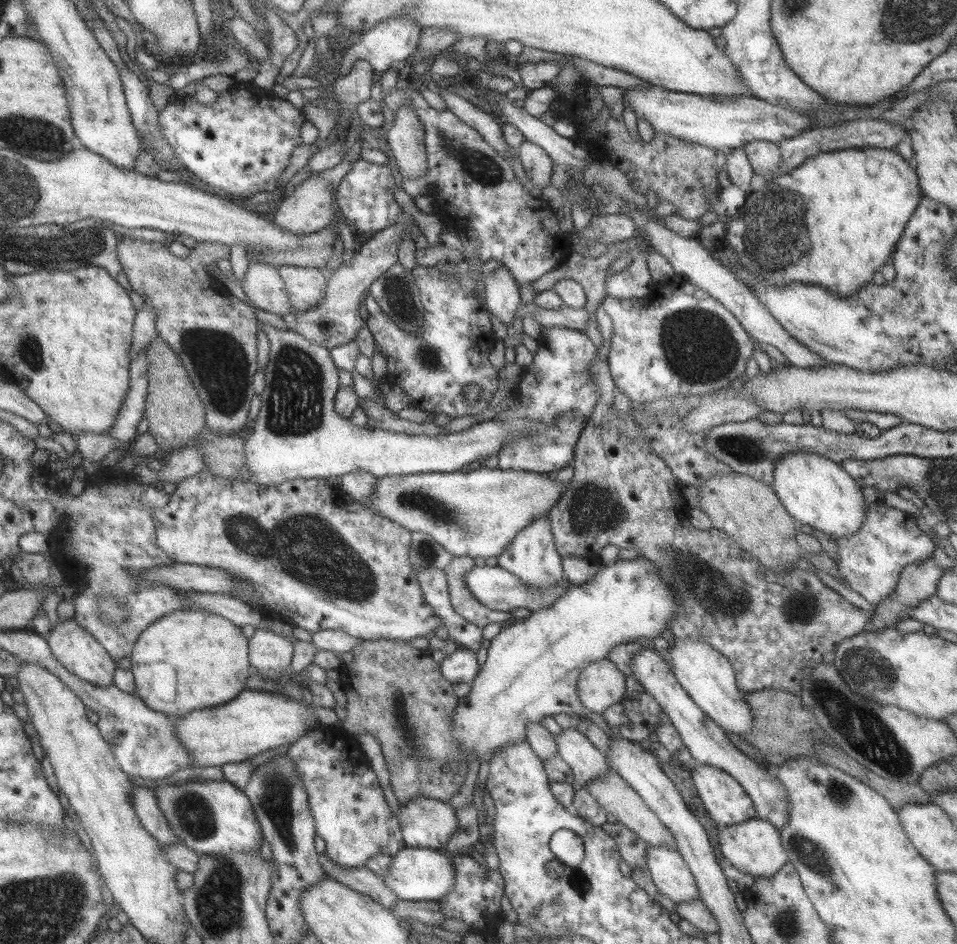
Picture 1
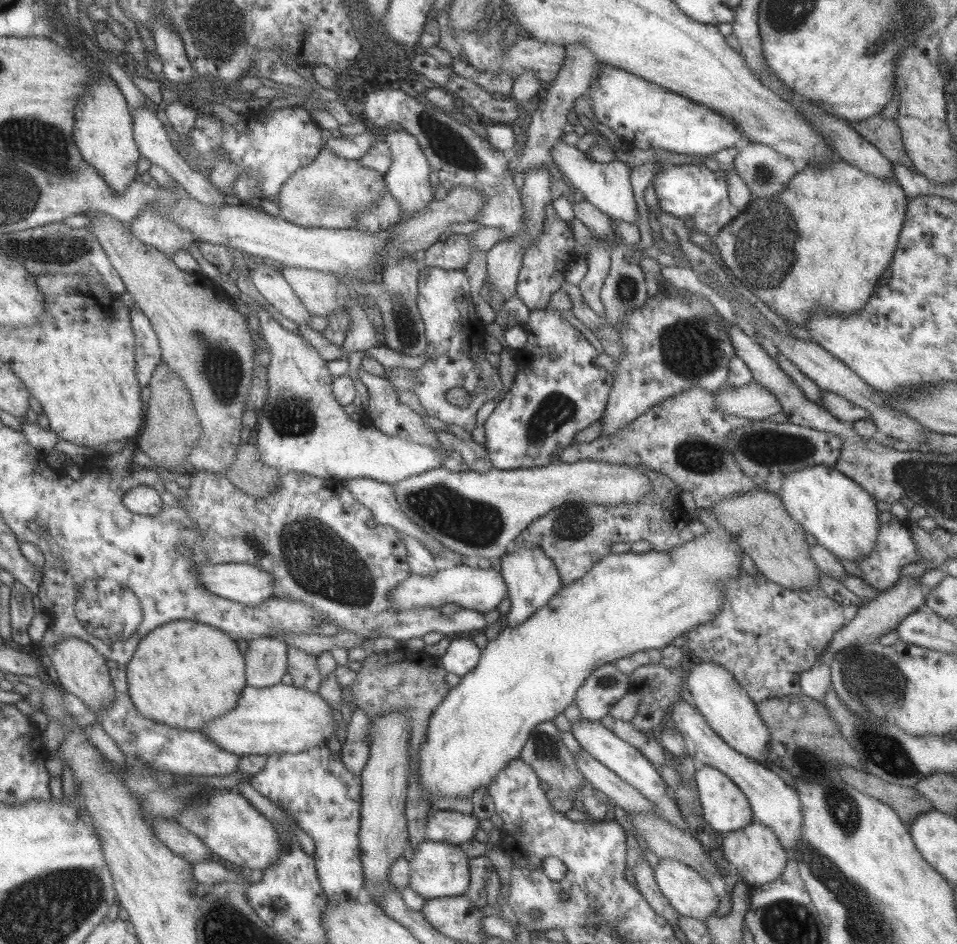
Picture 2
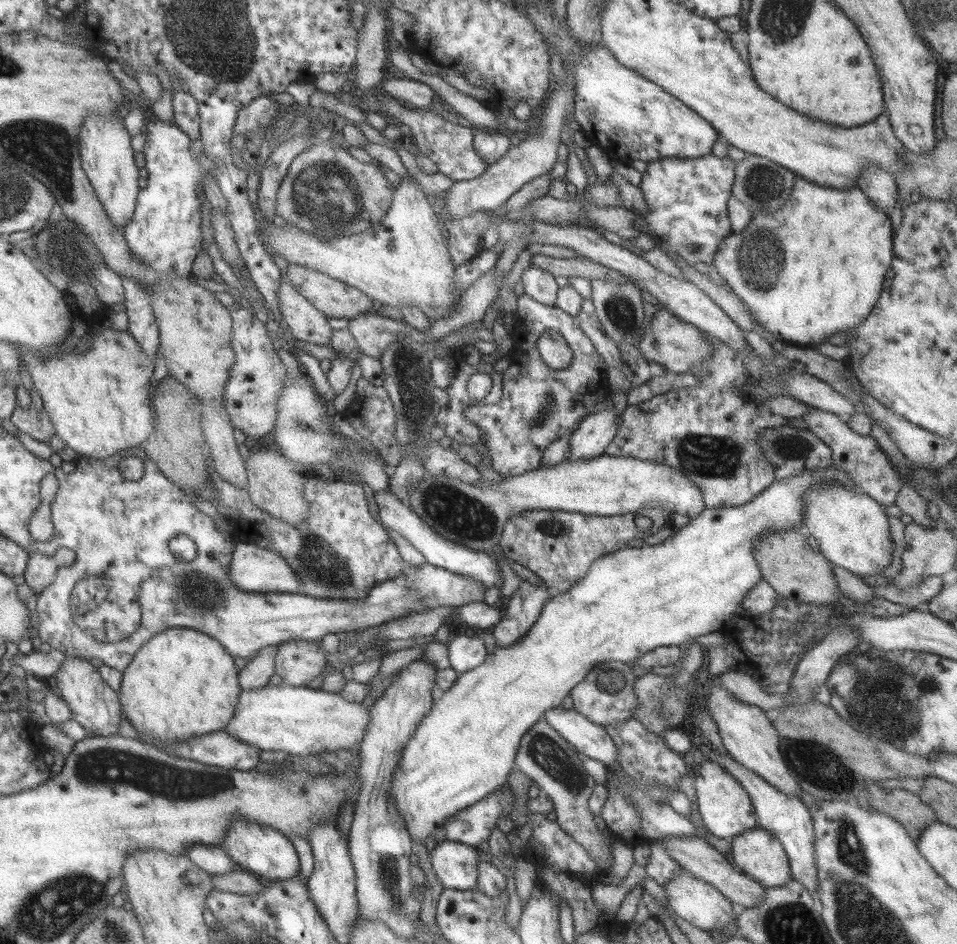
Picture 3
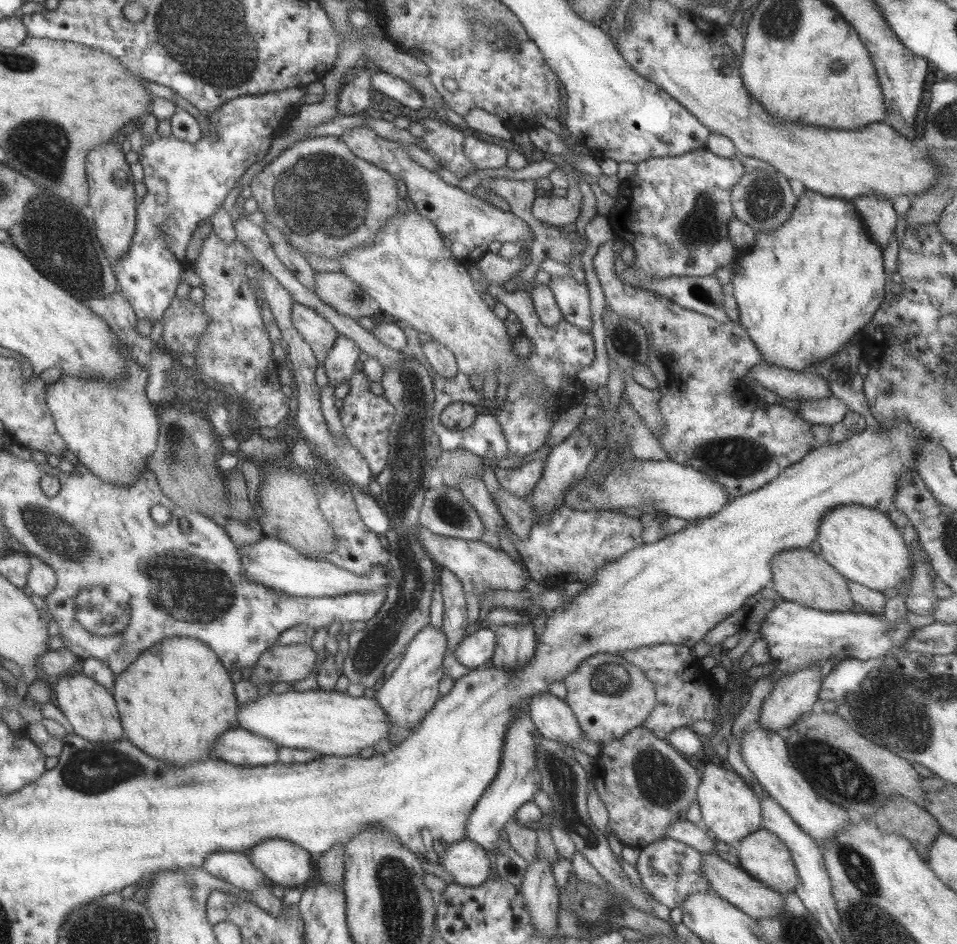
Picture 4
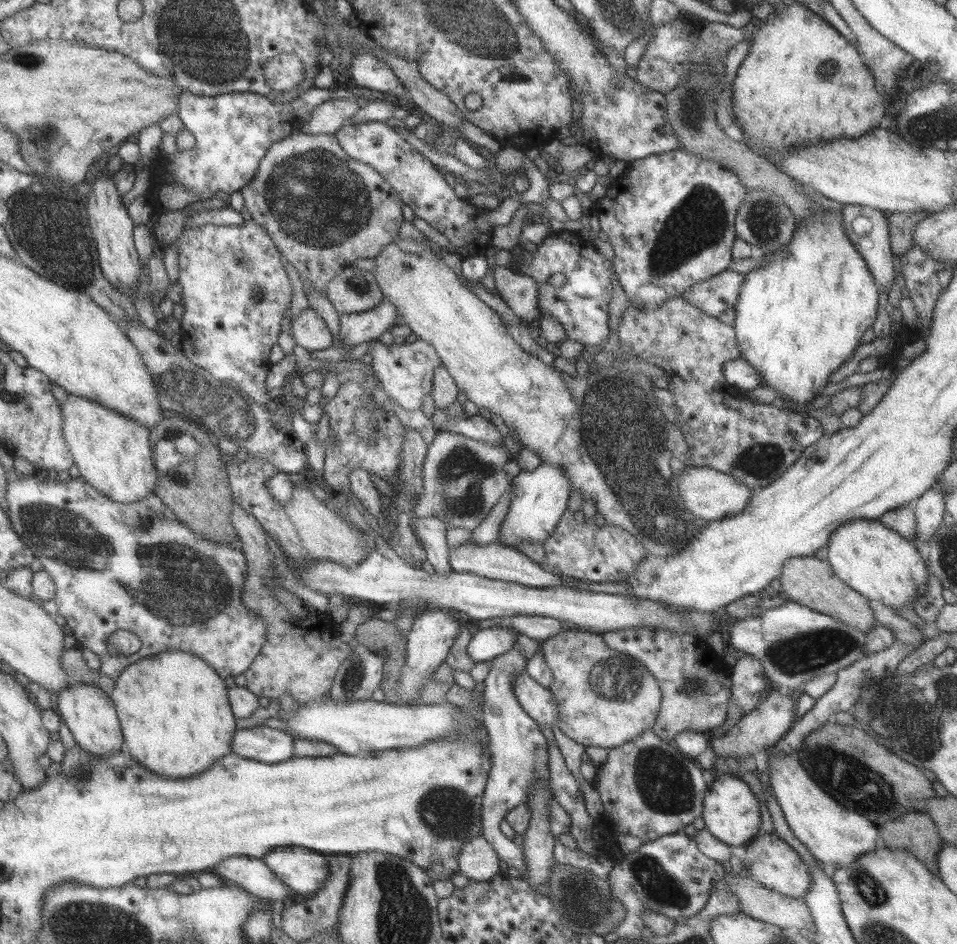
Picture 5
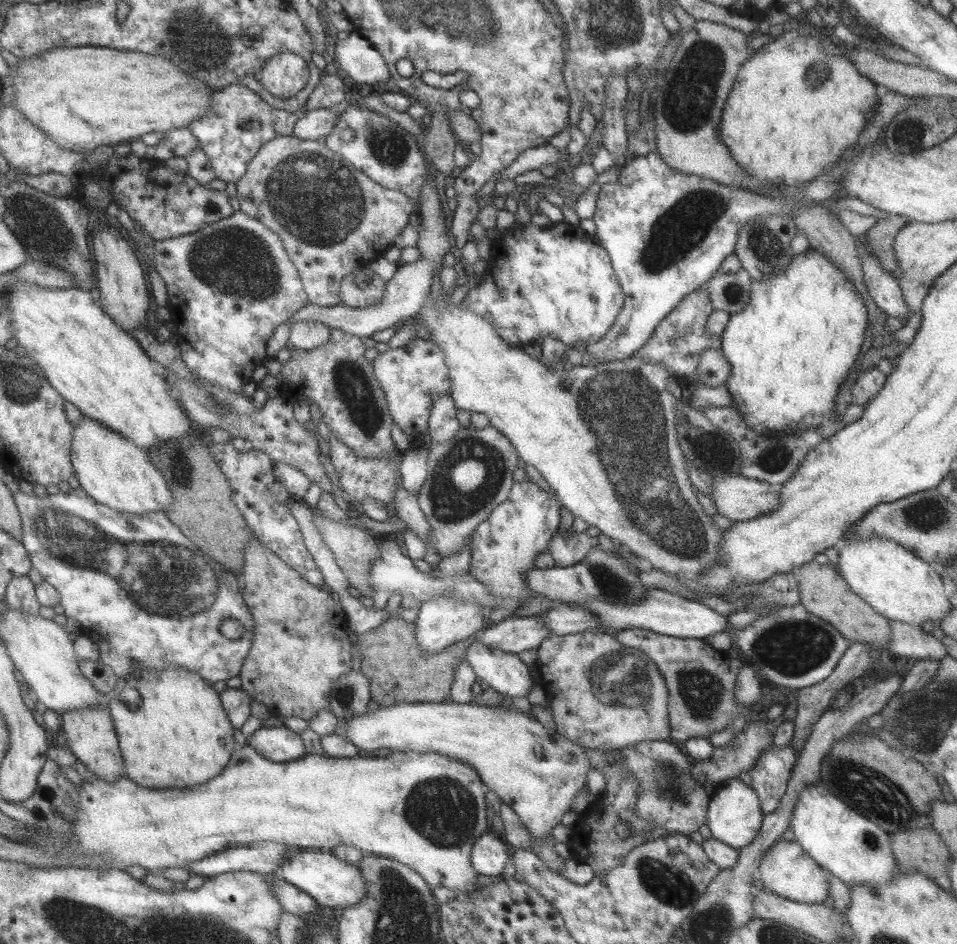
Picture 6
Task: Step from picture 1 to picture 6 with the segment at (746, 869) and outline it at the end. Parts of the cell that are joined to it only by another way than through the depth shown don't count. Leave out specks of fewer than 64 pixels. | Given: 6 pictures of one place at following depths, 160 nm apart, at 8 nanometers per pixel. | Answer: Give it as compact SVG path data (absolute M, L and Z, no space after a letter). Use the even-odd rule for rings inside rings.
M783 838L773 842L761 857L758 866L760 881L766 891L781 898L805 904L821 904L829 901L827 872L824 871L800 846L798 842Z

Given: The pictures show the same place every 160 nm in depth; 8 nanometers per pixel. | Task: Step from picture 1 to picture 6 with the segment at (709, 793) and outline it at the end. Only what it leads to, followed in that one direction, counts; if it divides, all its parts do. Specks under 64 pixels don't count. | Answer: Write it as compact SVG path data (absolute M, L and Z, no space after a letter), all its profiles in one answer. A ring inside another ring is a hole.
M731 779L714 789L710 796L705 820L712 838L724 842L727 846L740 849L755 838L762 825L763 817L755 791L739 779Z

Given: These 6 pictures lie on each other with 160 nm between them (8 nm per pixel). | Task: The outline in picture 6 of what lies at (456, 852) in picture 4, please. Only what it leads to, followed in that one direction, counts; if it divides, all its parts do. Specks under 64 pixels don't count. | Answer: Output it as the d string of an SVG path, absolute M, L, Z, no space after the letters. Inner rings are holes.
M483 833L473 843L470 861L477 875L502 876L503 866L510 859L509 845L502 838Z

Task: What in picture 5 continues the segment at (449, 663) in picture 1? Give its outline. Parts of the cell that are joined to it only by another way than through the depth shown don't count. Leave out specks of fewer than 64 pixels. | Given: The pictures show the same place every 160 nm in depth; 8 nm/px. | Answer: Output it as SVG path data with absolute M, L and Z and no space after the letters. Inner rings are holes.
M506 623L478 629L467 643L467 654L474 662L487 661L489 663L491 659L507 652L513 645L517 644L515 632L516 630Z

